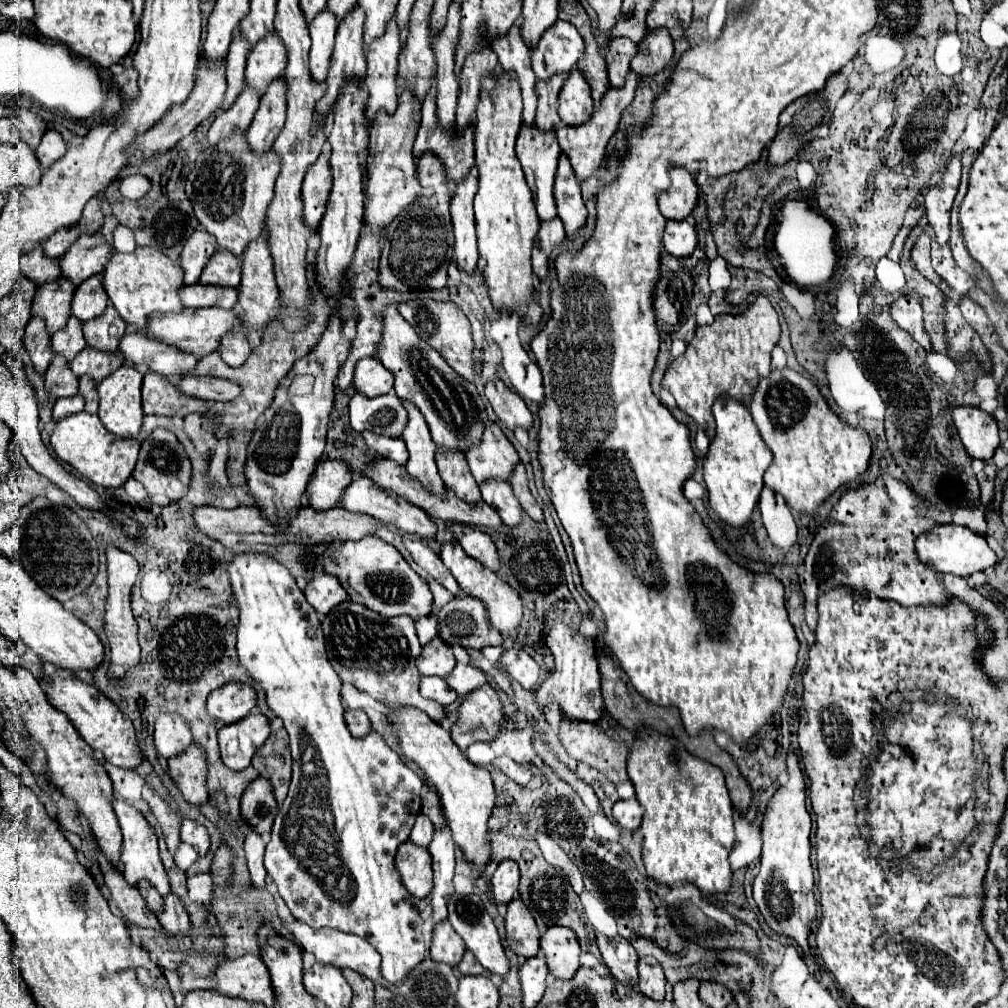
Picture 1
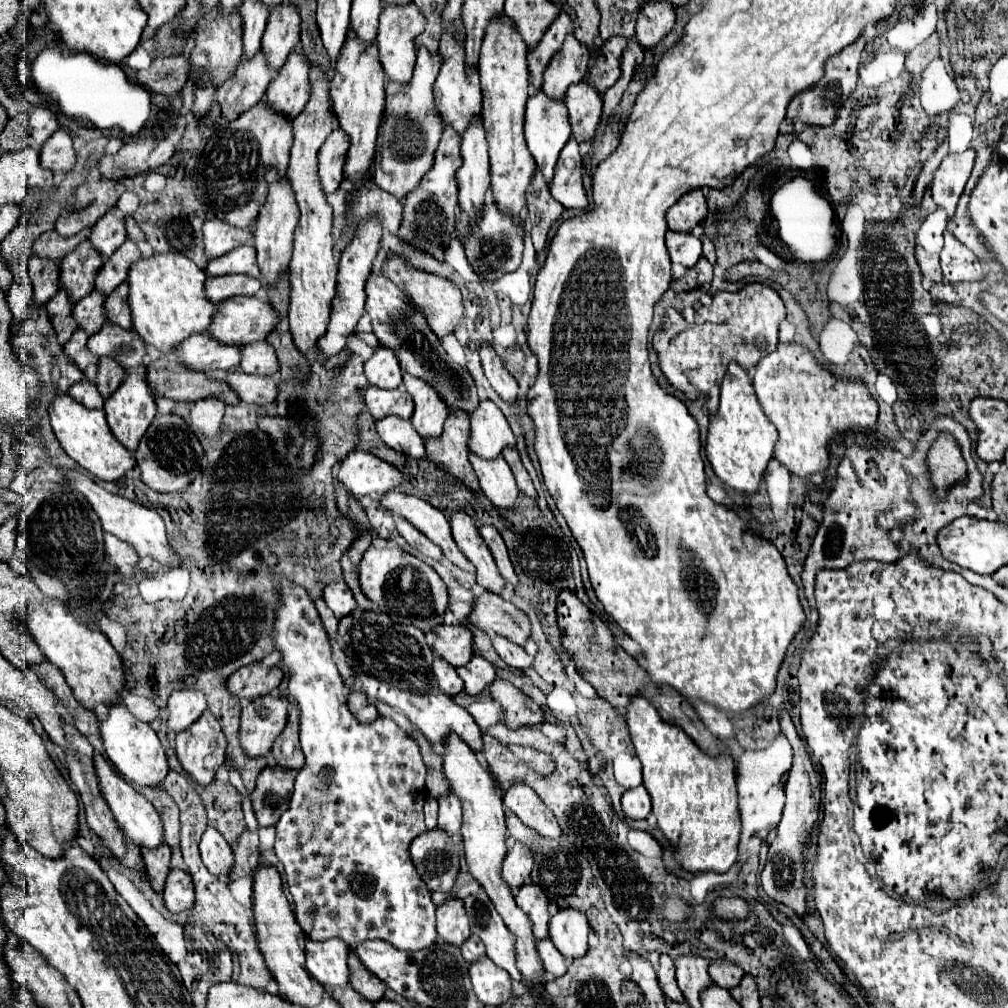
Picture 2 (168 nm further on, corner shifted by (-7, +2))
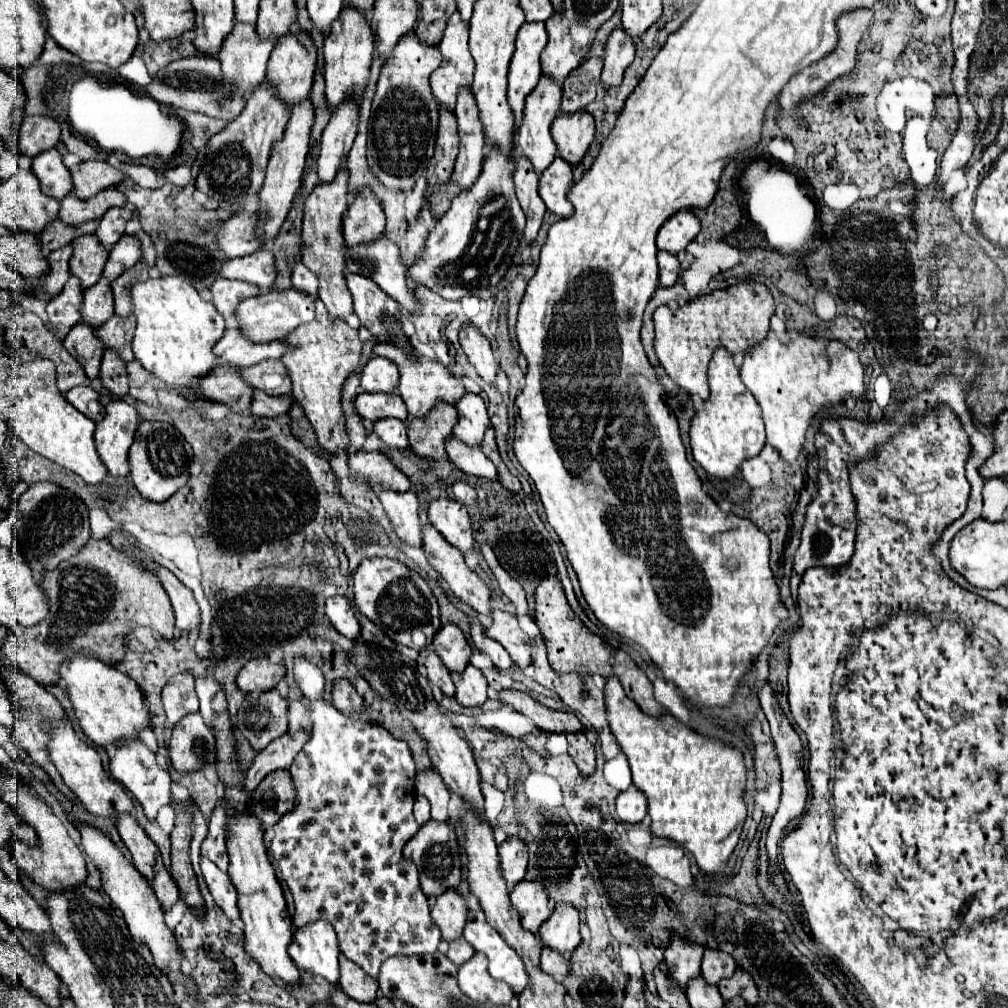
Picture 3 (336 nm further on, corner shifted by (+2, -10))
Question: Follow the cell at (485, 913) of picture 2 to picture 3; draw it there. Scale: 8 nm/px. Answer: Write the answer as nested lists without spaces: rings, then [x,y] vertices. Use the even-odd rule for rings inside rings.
[[[482,909],[468,913],[464,937],[476,951],[480,951],[488,957],[488,961],[490,961],[488,971],[494,979],[506,981],[516,993],[522,993],[522,989],[526,989],[530,975],[526,973],[524,961],[500,937],[500,933],[486,923]]]

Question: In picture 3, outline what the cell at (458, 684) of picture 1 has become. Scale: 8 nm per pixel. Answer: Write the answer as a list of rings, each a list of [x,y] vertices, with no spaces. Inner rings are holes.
[[[468,665],[462,673],[452,673],[452,681],[456,685],[454,697],[462,707],[480,707],[488,699],[486,677],[474,665]]]

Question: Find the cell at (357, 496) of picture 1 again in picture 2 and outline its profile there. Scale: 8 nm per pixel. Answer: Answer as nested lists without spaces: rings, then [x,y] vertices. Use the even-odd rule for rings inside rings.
[[[389,491],[383,499],[379,499],[379,505],[393,515],[405,517],[415,529],[419,529],[425,537],[429,537],[435,545],[439,545],[443,555],[453,565],[459,565],[459,567],[467,569],[469,573],[475,571],[469,565],[469,561],[463,557],[463,553],[457,549],[457,545],[451,537],[449,521],[439,509],[435,509],[433,505],[429,505],[427,501],[423,501],[419,497],[405,495],[399,491]]]

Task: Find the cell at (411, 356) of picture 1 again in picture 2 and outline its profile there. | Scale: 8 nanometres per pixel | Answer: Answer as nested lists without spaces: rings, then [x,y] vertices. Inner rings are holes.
[[[371,273],[365,293],[367,293],[365,309],[373,319],[373,333],[377,335],[377,339],[381,341],[383,347],[391,349],[397,355],[403,373],[415,375],[415,377],[423,379],[425,383],[429,383],[439,393],[441,401],[447,405],[449,413],[461,409],[467,415],[471,415],[477,409],[479,399],[477,399],[477,387],[475,387],[469,371],[459,367],[445,353],[445,349],[441,347],[441,341],[431,331],[425,317],[407,301],[405,293],[379,273]]]

